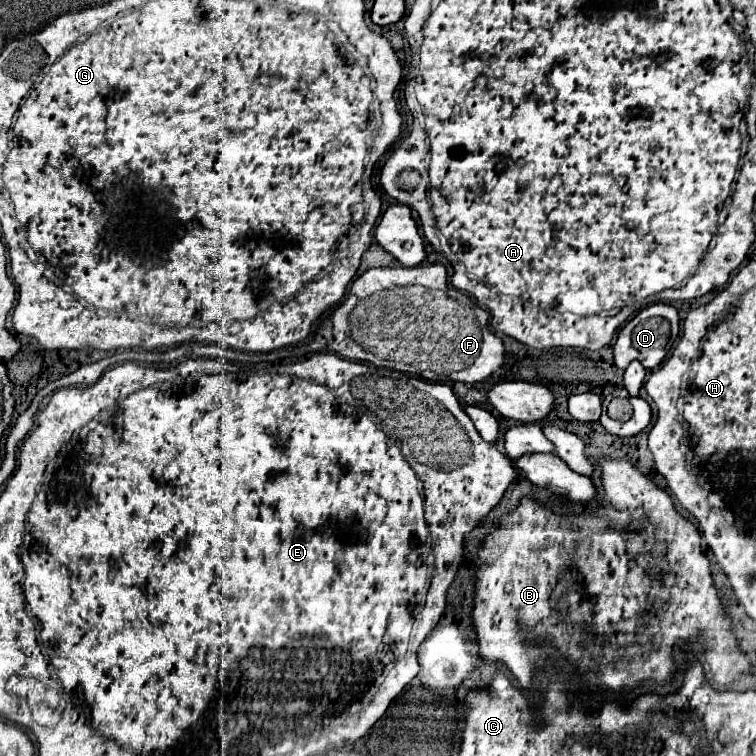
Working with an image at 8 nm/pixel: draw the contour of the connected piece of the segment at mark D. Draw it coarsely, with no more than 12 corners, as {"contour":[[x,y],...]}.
{"contour":[[654,303],[626,323],[614,361],[654,369],[666,357],[678,311]]}

